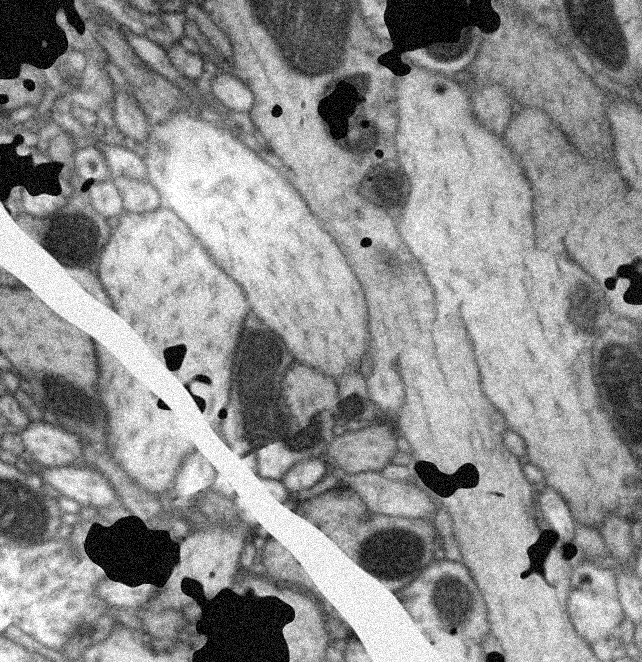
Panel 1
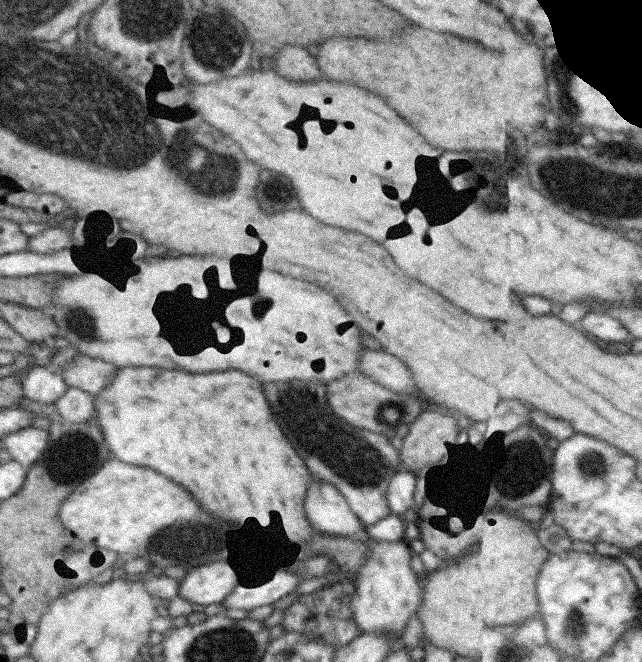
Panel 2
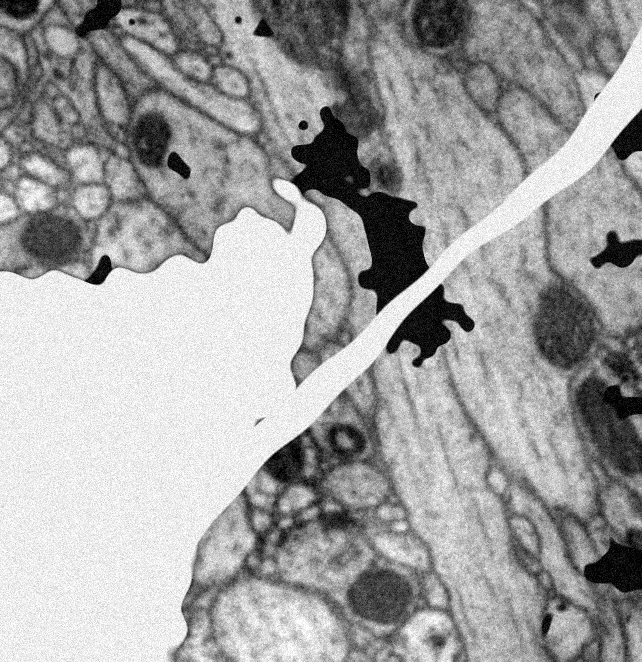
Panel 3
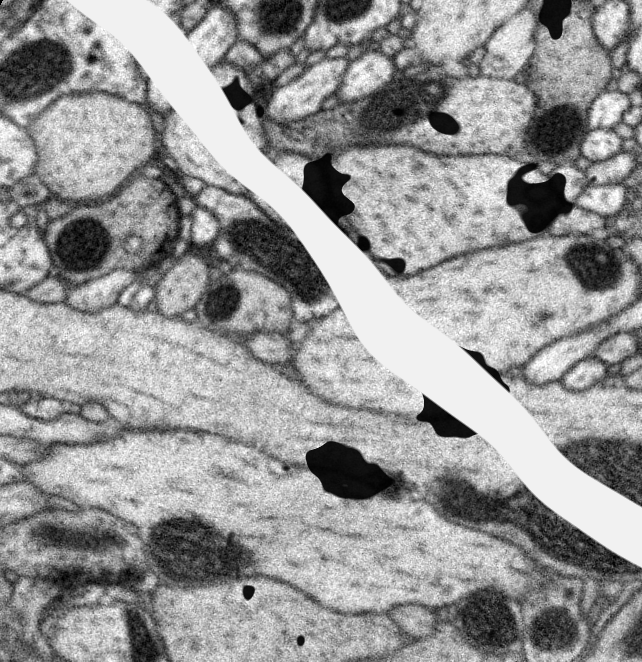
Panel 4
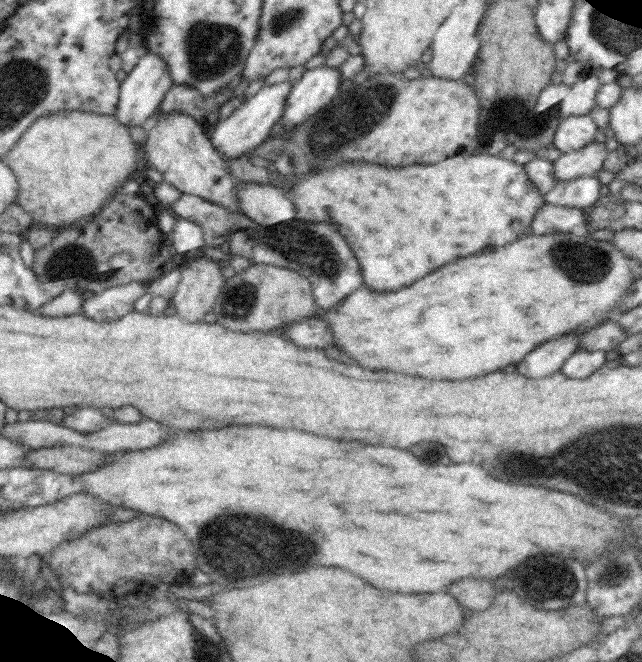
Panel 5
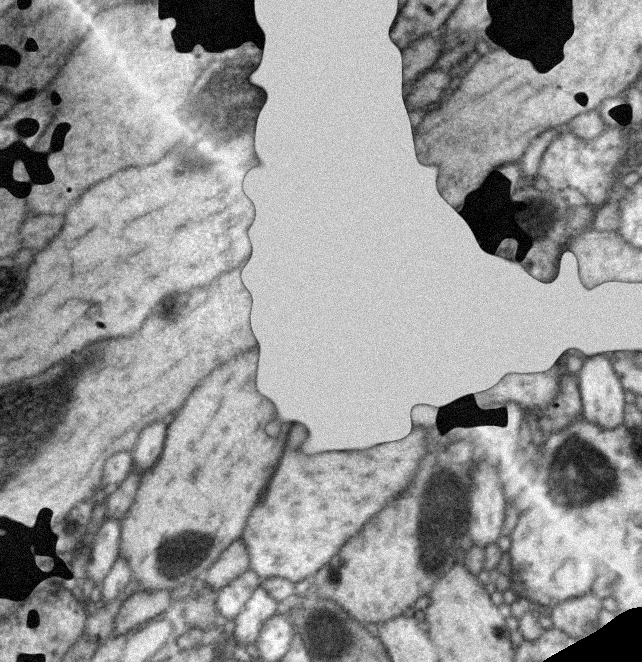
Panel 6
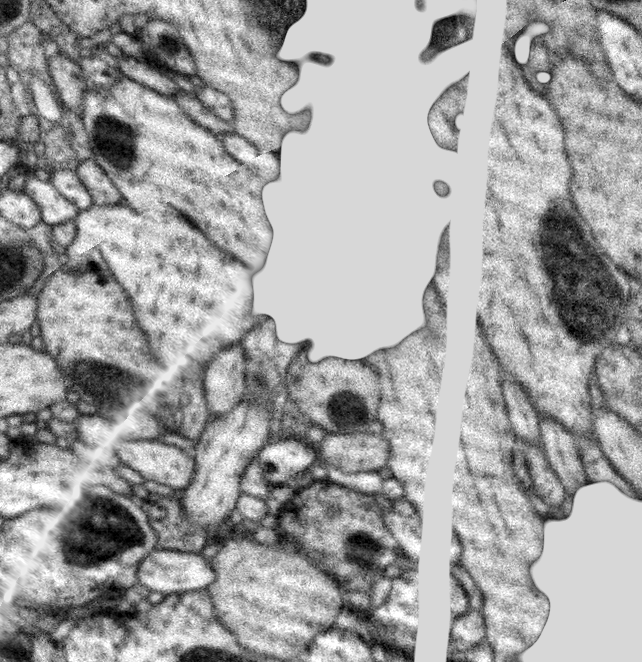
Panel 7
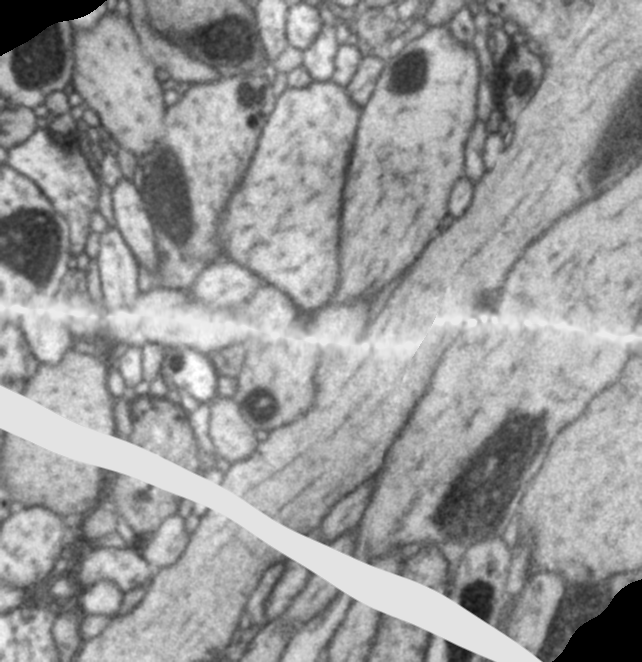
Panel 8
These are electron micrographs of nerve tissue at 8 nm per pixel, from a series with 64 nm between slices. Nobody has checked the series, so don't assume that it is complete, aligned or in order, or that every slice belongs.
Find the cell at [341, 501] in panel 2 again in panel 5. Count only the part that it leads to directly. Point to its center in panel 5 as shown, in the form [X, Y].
[269, 208]

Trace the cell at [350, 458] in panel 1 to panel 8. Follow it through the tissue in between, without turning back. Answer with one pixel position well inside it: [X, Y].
[231, 435]

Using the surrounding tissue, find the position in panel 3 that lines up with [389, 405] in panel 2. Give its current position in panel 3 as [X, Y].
[345, 431]

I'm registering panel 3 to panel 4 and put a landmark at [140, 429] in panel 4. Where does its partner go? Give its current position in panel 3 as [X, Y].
[487, 434]

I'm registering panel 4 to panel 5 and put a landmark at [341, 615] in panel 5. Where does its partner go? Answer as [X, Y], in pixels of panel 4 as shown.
[285, 631]

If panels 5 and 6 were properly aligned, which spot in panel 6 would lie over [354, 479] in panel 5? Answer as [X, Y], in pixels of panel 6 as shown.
[210, 236]

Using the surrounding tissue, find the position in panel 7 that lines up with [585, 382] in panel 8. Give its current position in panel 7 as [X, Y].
[545, 148]

